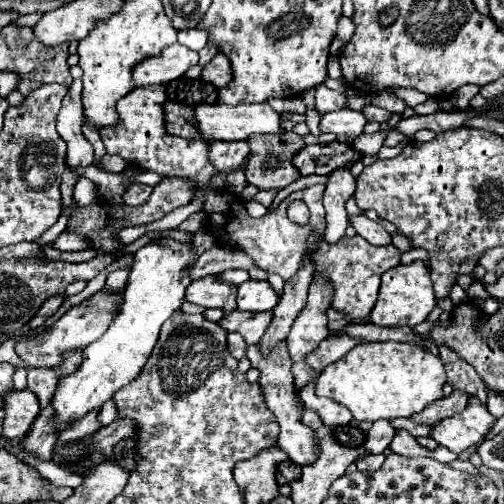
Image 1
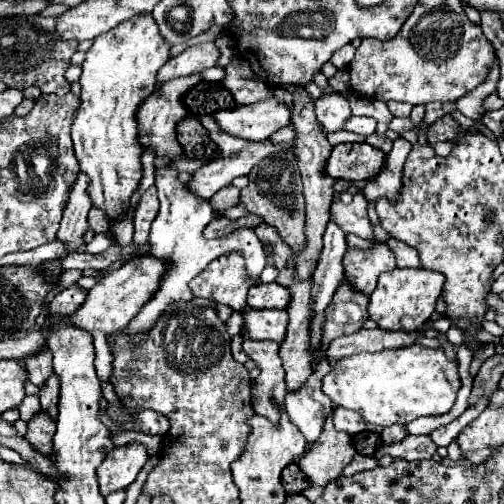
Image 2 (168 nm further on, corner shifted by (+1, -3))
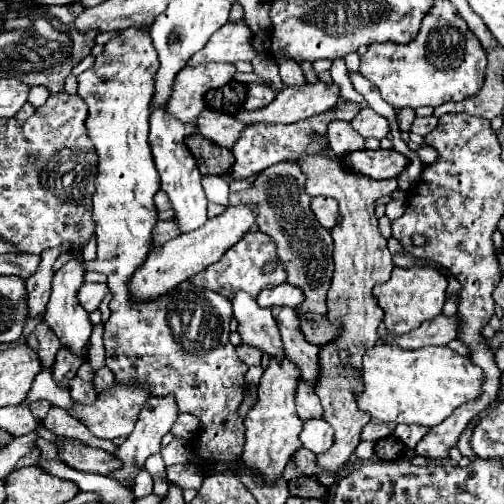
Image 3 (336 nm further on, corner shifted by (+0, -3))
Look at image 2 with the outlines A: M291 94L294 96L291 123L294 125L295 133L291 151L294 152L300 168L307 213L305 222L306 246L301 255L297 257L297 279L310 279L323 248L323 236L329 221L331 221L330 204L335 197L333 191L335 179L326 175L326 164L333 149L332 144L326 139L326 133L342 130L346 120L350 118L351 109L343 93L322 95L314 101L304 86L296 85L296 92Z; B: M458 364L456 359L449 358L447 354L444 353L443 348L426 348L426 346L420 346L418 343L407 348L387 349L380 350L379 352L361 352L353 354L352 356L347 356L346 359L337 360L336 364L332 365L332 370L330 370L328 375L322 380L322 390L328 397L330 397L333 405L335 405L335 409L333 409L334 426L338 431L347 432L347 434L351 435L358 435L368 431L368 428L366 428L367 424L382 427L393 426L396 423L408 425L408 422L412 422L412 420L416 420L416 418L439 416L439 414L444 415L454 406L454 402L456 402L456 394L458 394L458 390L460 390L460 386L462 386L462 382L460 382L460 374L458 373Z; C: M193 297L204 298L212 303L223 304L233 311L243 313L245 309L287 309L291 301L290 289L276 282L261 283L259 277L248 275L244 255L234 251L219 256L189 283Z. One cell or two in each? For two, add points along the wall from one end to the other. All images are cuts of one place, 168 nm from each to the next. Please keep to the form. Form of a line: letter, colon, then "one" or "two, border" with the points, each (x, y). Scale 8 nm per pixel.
A: two, border (315, 101), (314, 112), (317, 121), (326, 132)
B: two, border (335, 407), (343, 406), (347, 409), (355, 410), (367, 423)
C: two, border (260, 283), (255, 284), (246, 293), (246, 305), (248, 307)

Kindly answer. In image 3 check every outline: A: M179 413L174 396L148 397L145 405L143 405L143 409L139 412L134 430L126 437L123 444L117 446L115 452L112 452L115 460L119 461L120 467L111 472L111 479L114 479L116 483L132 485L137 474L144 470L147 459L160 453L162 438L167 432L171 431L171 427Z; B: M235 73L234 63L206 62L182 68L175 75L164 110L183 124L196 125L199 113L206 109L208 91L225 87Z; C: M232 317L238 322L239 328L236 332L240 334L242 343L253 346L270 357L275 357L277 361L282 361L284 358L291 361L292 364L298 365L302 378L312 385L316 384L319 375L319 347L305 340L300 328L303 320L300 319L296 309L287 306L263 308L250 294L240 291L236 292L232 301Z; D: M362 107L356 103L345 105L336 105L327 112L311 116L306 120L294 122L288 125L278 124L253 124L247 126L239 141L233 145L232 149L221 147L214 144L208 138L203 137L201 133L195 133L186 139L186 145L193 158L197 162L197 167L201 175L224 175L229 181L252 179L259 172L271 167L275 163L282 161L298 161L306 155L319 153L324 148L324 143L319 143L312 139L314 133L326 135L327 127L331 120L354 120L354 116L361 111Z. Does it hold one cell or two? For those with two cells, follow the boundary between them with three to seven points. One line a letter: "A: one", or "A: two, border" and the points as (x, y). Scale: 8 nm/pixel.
A: one
B: one
C: two, border (270, 308), (279, 332), (285, 357)
D: two, border (232, 149), (233, 160), (225, 175)

